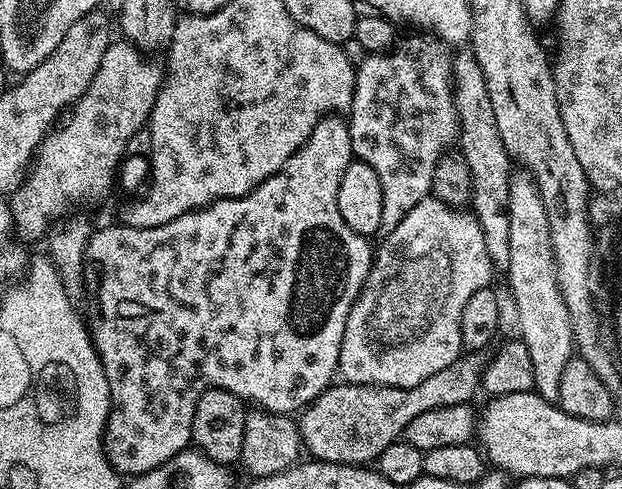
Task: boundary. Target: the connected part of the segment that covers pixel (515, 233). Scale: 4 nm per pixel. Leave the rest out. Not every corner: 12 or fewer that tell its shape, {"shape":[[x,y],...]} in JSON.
{"shape":[[530,172],[510,177],[508,291],[536,394],[556,403],[572,326]]}

